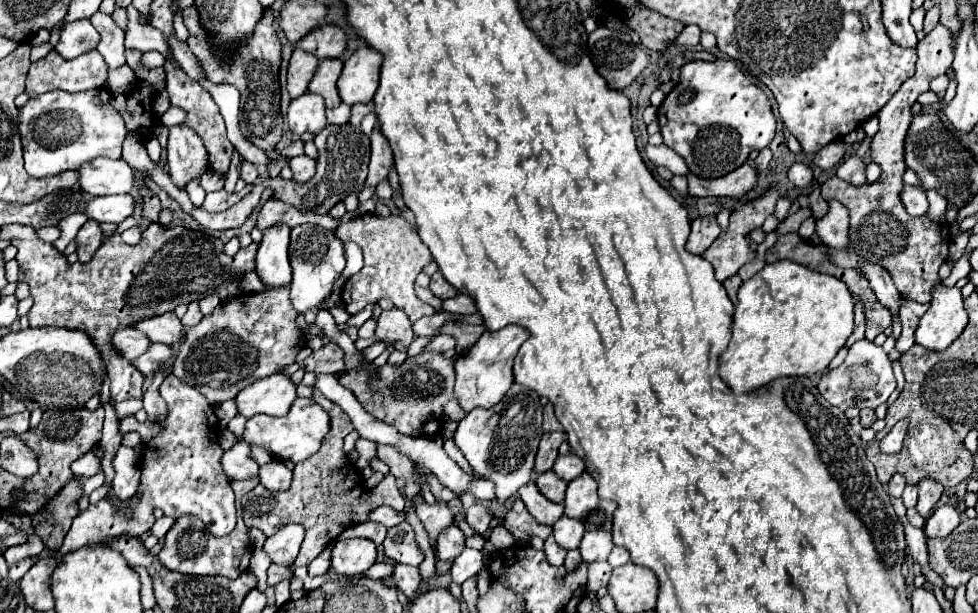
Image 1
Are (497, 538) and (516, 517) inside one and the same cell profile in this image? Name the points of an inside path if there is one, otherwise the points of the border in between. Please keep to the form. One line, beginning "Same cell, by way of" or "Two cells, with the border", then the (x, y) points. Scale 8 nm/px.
Two cells, with the border (502, 524), (504, 528), (506, 528), (506, 530), (508, 530), (515, 537), (515, 540), (518, 543)

